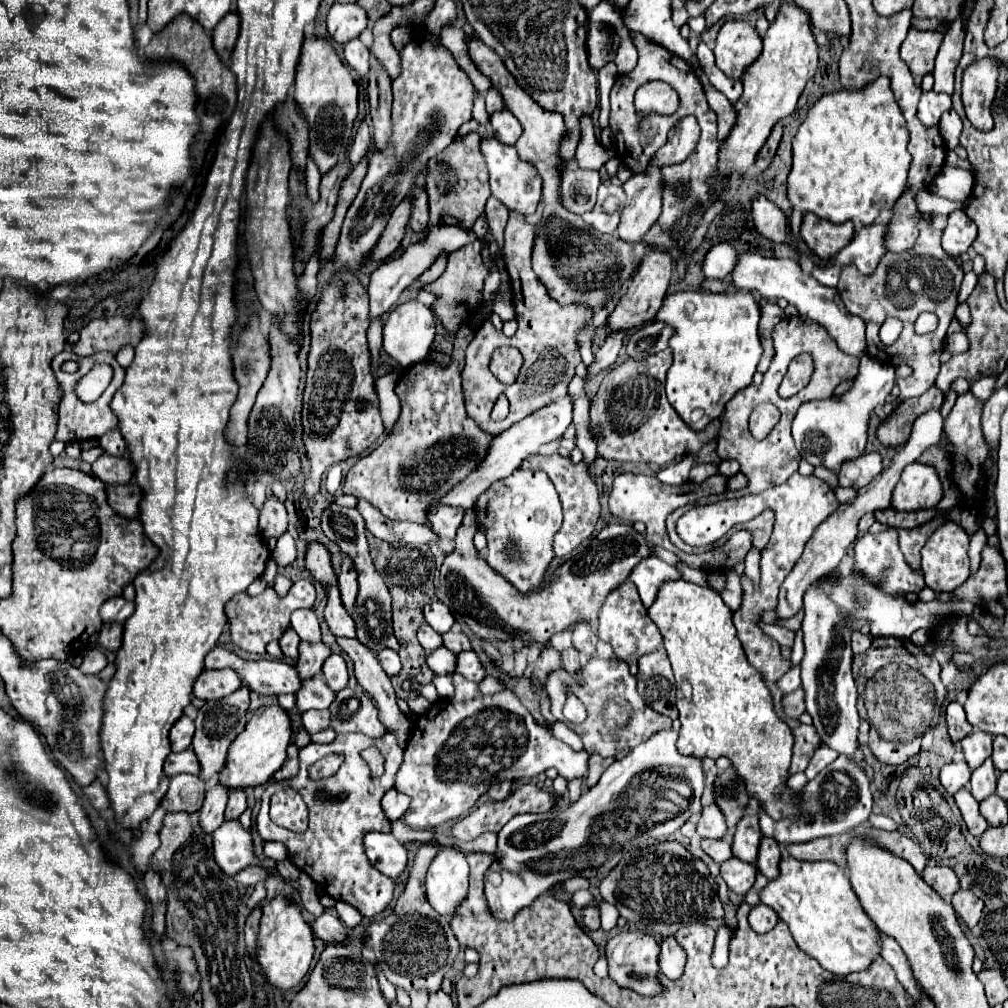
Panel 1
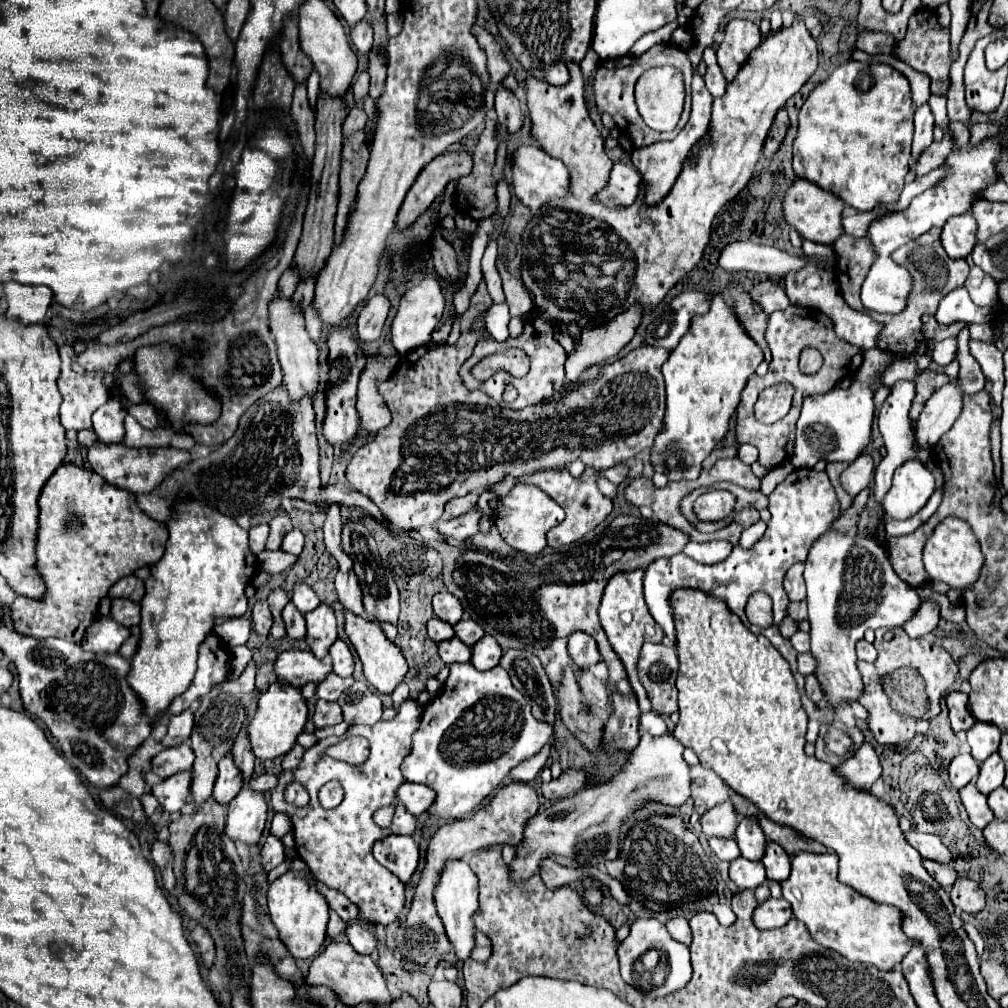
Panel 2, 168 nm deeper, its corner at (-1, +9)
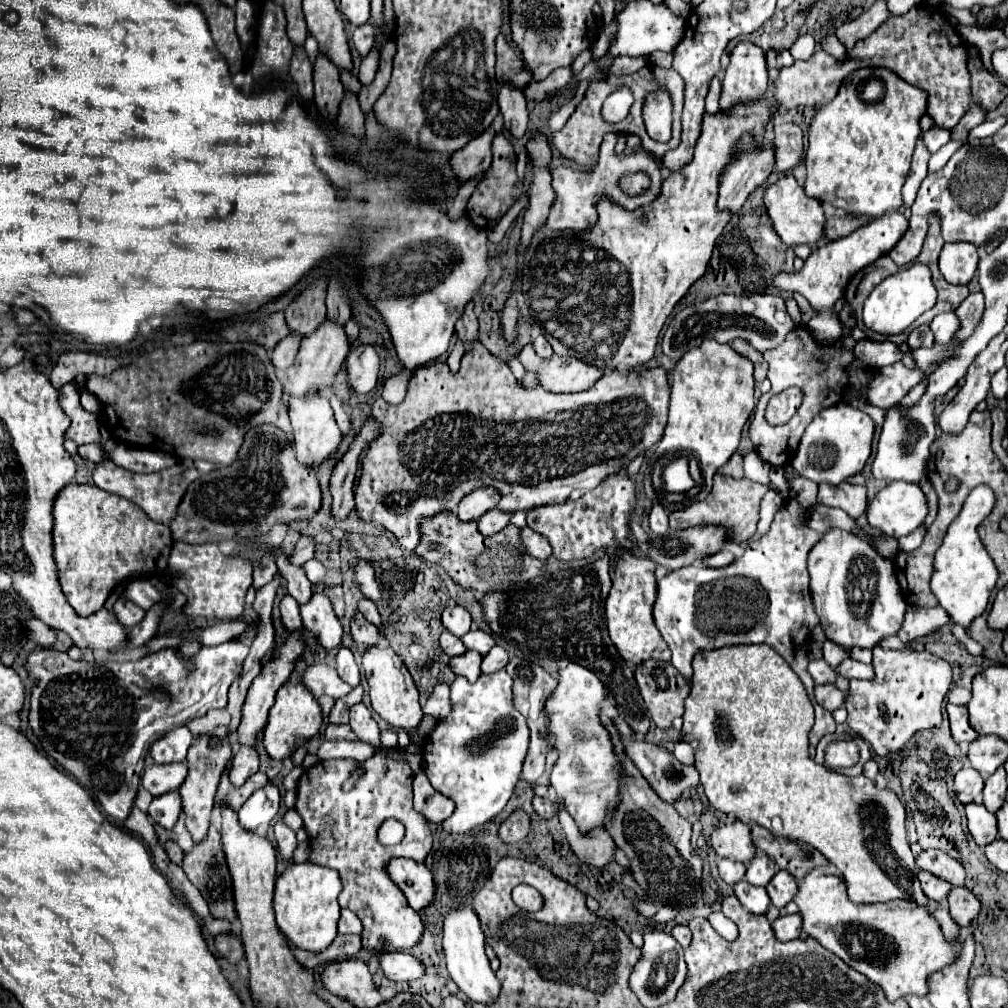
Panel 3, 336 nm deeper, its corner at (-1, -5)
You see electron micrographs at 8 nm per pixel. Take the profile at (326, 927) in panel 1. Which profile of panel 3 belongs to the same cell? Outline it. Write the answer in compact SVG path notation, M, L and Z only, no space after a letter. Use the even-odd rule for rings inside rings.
M384 952L376 956L380 970L386 974L386 978L394 982L402 980L414 980L424 974L424 968L420 966L418 958L404 952Z

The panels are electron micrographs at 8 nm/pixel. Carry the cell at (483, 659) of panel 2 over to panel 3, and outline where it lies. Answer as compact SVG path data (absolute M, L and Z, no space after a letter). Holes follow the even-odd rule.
M494 646L494 648L490 650L490 654L486 654L486 656L482 658L482 672L484 672L484 674L492 674L492 672L502 670L506 664L508 664L508 654L506 654L506 650L500 648L500 646Z

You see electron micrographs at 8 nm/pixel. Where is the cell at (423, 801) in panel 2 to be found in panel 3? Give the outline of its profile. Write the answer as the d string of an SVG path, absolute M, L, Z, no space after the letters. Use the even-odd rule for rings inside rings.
M426 776L414 778L414 810L418 810L426 822L444 822L454 812L454 802L438 794Z

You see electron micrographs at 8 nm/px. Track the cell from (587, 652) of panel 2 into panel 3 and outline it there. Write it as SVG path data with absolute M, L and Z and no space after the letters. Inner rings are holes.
M570 662L560 670L560 682L546 702L552 744L558 750L558 760L550 774L550 786L556 790L556 802L564 802L580 832L600 828L608 808L618 800L620 764L612 752L608 732L600 726L598 704L604 698L604 686L594 672Z

